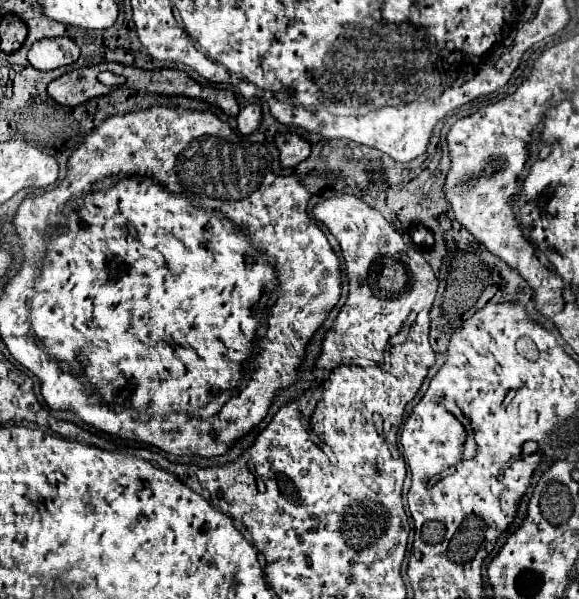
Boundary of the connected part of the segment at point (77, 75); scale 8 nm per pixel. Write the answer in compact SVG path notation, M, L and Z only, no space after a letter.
M101 65L73 69L61 75L59 79L51 81L47 91L61 105L69 105L69 107L81 105L85 103L85 99L93 99L97 95L103 95L105 91L111 91L111 87L105 87L97 81L99 73L101 73Z

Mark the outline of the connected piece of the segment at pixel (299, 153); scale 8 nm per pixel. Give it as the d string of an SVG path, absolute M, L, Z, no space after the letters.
M279 133L275 135L275 145L279 149L281 167L295 167L301 161L305 161L311 153L309 141L299 137L297 133Z

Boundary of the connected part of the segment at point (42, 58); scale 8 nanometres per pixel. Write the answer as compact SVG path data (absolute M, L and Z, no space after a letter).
M69 37L39 39L31 45L27 59L35 69L49 71L75 63L79 59L79 47Z

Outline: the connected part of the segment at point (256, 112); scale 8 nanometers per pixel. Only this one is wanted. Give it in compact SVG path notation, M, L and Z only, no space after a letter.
M251 103L251 105L243 107L241 113L237 115L237 127L239 127L239 131L243 135L253 133L259 127L259 123L261 123L261 113L263 113L263 109L257 103Z

